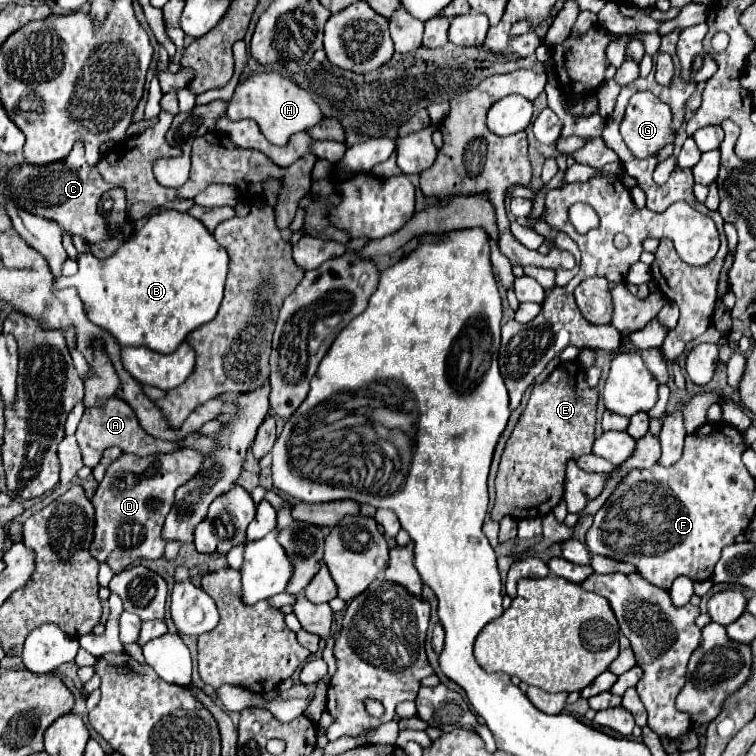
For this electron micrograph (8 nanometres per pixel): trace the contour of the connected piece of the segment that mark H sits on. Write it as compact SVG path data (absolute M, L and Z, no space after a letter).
M254 72L242 80L234 90L226 114L230 120L254 120L260 132L276 146L284 146L292 134L304 132L306 128L318 124L318 120L324 116L304 88L294 84L290 78L280 76L278 72Z

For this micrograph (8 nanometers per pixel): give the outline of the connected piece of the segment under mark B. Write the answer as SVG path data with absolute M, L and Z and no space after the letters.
M176 210L160 212L124 242L116 254L106 260L94 258L90 252L78 258L78 272L70 277L54 277L54 288L74 287L78 290L88 318L110 332L120 346L146 346L160 354L170 354L184 342L188 332L208 324L222 302L224 282L228 274L228 252L214 240L200 220Z

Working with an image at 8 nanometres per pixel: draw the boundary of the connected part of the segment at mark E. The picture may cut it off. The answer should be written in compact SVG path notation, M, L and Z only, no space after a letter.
M580 360L560 364L546 382L532 388L526 410L512 430L500 460L496 502L490 514L494 522L500 522L504 516L516 520L544 518L554 510L564 494L566 462L592 452L596 402L598 388L586 384L586 368Z

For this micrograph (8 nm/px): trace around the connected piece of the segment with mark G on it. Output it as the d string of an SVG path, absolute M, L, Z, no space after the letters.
M638 92L630 98L620 122L620 134L636 158L648 158L674 142L670 132L670 108L652 92Z

